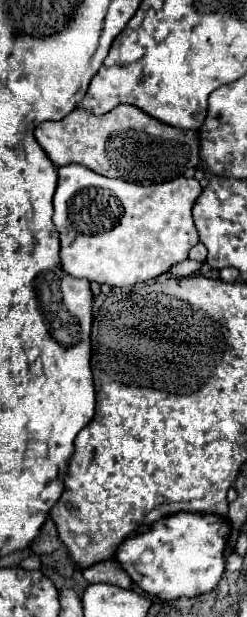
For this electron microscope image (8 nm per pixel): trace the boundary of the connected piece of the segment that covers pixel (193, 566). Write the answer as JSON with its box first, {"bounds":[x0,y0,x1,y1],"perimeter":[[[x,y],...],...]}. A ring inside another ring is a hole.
{"bounds":[117,513,231,601],"perimeter":[[[173,513],[163,521],[155,521],[149,531],[127,537],[117,549],[117,561],[129,573],[133,583],[145,593],[155,595],[163,601],[173,601],[179,597],[197,597],[211,591],[225,569],[225,545],[231,533],[231,521],[227,517],[211,515],[203,517],[199,513]],[[149,551],[153,559],[149,563],[141,561],[141,555]]]}

